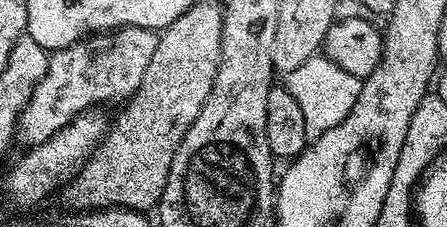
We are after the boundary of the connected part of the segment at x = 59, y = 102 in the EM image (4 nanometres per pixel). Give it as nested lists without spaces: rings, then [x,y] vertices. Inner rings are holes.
[[[123,26],[117,30],[99,32],[81,38],[78,42],[73,42],[71,46],[65,46],[63,50],[53,51],[50,54],[50,63],[45,76],[36,84],[32,96],[18,118],[17,141],[26,142],[27,147],[35,146],[48,140],[48,136],[60,132],[60,128],[64,128],[64,124],[71,122],[77,114],[105,105],[104,102],[129,98],[143,82],[144,71],[148,68],[153,53],[156,52],[157,43],[158,34],[155,31],[139,26]]]

